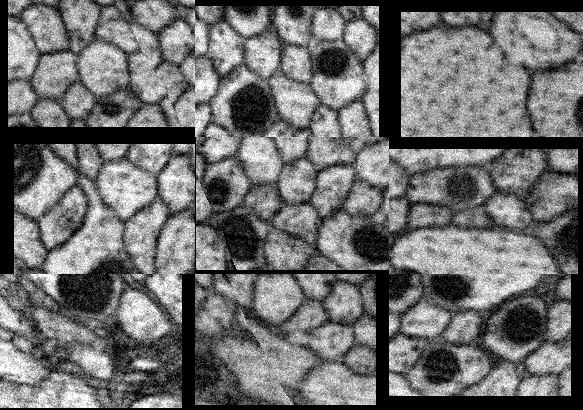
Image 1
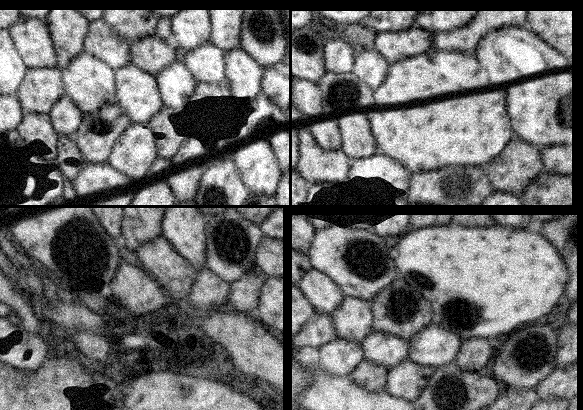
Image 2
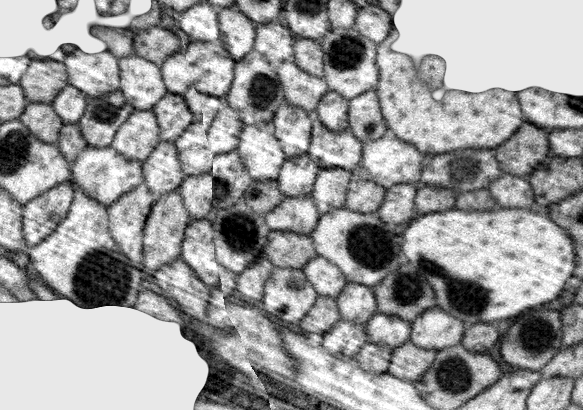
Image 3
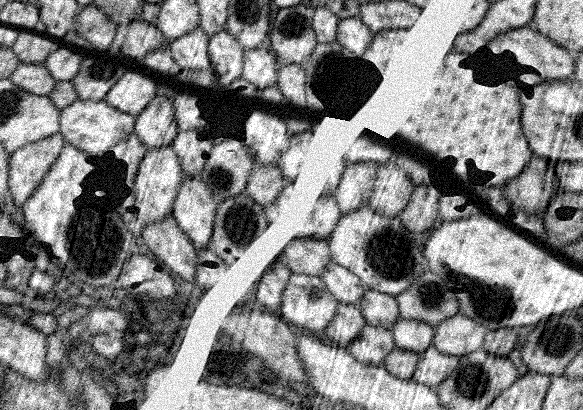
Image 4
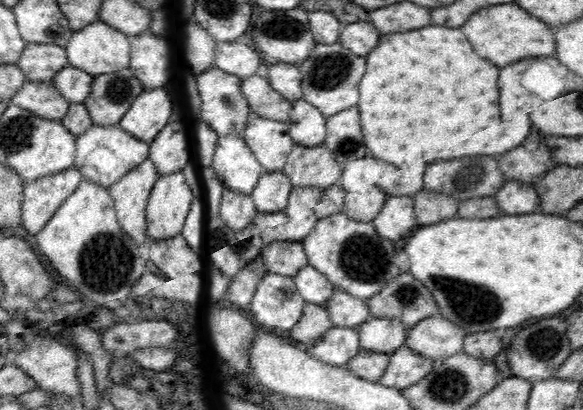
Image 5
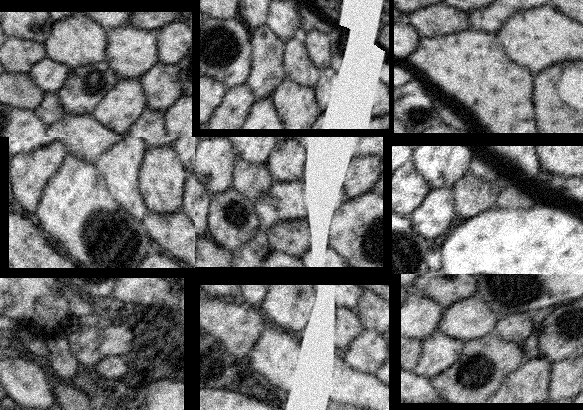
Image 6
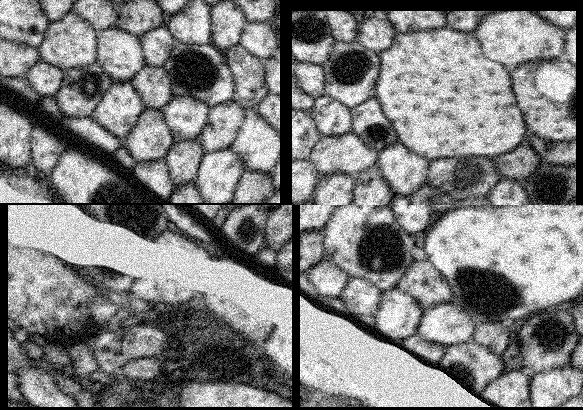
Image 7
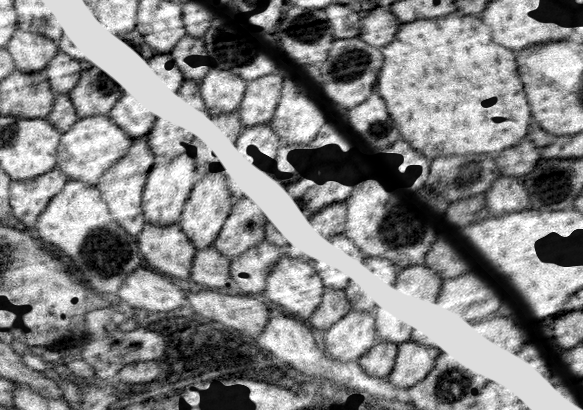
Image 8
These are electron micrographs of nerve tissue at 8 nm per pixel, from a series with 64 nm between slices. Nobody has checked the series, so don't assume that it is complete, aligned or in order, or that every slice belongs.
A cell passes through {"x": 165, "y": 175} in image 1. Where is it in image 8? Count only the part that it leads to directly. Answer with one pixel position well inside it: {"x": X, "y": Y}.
{"x": 172, "y": 134}

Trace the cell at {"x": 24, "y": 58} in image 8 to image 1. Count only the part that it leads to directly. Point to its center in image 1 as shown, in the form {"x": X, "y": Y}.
{"x": 55, "y": 73}

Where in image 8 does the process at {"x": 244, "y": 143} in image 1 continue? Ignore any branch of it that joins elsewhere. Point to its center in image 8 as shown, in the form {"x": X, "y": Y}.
{"x": 297, "y": 121}

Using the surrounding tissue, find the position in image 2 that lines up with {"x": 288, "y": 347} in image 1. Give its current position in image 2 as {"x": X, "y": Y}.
{"x": 297, "y": 364}

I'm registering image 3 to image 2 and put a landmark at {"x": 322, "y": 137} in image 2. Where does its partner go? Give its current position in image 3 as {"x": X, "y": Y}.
{"x": 332, "y": 125}

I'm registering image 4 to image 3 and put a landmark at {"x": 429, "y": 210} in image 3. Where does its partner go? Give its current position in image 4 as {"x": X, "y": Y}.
{"x": 453, "y": 217}

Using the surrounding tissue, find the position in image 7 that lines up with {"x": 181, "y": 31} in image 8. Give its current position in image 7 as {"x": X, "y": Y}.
{"x": 141, "y": 59}

